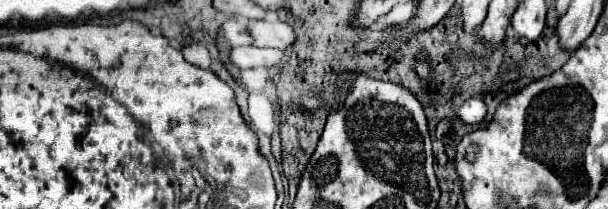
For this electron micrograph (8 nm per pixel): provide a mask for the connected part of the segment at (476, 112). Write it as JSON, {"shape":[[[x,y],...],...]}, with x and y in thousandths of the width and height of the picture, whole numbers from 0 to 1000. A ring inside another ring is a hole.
{"shape":[[[778,459],[778,469],[762,488],[762,507],[755,517],[752,545],[768,593],[791,593],[798,574],[798,555],[801,555],[801,507],[798,507],[791,459]]]}

